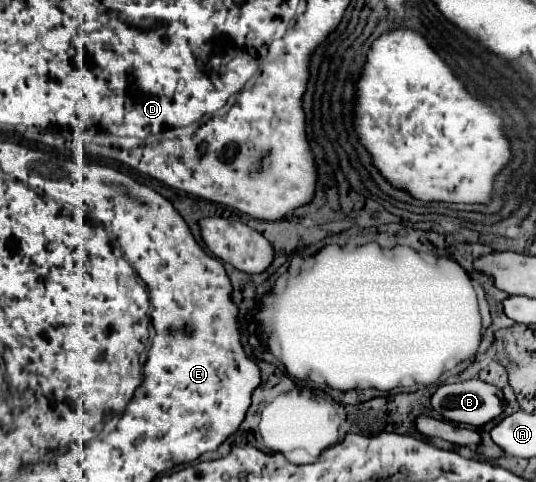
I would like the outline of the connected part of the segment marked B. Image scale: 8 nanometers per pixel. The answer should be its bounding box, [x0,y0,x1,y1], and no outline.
[432,378,506,426]

